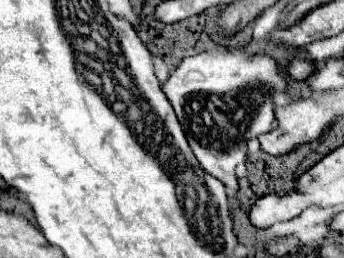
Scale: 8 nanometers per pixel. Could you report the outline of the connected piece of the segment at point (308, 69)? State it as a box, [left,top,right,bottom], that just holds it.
[285,59,317,81]

